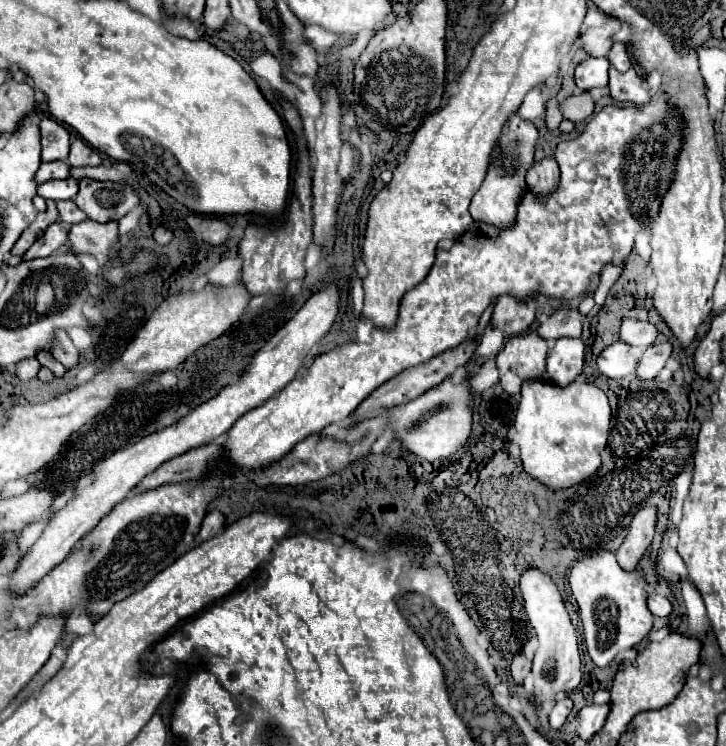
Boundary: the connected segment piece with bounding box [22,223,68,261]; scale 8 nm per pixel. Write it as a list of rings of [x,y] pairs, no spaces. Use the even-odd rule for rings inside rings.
[[[52,223],[42,237],[36,239],[36,243],[22,255],[22,261],[26,259],[36,259],[36,257],[48,257],[50,253],[54,253],[58,247],[62,247],[66,243],[66,235],[68,231],[60,227],[60,223]]]

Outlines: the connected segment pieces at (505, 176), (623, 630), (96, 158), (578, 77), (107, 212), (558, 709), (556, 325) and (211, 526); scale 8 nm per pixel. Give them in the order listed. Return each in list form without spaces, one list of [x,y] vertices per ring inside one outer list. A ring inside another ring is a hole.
[[[518,111],[506,121],[506,127],[498,139],[498,147],[494,147],[494,155],[490,157],[490,167],[486,171],[486,177],[472,197],[470,203],[470,215],[474,221],[490,223],[494,227],[510,227],[514,223],[518,213],[518,199],[528,191],[526,189],[526,171],[534,163],[534,151],[536,151],[538,131],[536,127],[522,119]]]
[[[600,551],[596,555],[574,561],[574,565],[570,569],[570,587],[572,587],[572,593],[580,607],[580,619],[582,619],[582,627],[584,627],[584,643],[586,643],[588,655],[596,667],[610,665],[618,651],[634,647],[650,633],[652,613],[646,607],[646,585],[648,585],[646,579],[638,577],[636,571],[624,571],[618,565],[614,551]]]
[[[76,139],[72,141],[70,145],[70,157],[68,157],[68,163],[72,167],[96,167],[102,163],[98,151],[94,151],[88,143],[84,143],[82,139]]]
[[[588,57],[586,61],[582,61],[576,67],[574,81],[582,91],[590,91],[594,87],[606,87],[608,85],[608,69],[610,69],[610,63],[606,57],[602,57],[602,59]]]
[[[80,179],[80,191],[74,203],[98,223],[118,221],[128,211],[140,205],[140,197],[130,183]]]
[[[568,697],[560,699],[554,705],[554,709],[550,711],[550,727],[552,729],[560,729],[566,723],[566,717],[570,715],[570,711],[572,711],[572,701]]]
[[[560,307],[550,313],[550,317],[540,323],[538,335],[544,339],[560,339],[560,337],[580,337],[582,333],[582,315],[578,309]]]
[[[210,511],[204,519],[202,519],[202,527],[196,535],[196,543],[202,543],[204,539],[212,539],[214,535],[218,535],[222,531],[224,525],[224,517],[220,511]]]

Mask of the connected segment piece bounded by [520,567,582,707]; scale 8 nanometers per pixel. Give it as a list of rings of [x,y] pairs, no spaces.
[[[534,567],[526,569],[520,577],[520,593],[524,599],[524,611],[528,615],[528,623],[534,627],[538,635],[538,649],[534,655],[532,677],[534,677],[534,697],[536,697],[536,703],[542,707],[556,693],[572,691],[578,687],[582,677],[582,671],[580,671],[582,661],[578,655],[578,635],[570,621],[570,615],[566,611],[566,605],[558,587],[546,573]]]

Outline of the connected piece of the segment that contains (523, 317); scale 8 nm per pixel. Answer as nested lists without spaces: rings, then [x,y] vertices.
[[[502,295],[492,313],[492,327],[504,331],[506,335],[524,333],[534,321],[536,299],[538,295],[530,295],[530,303],[518,303],[514,295]]]

